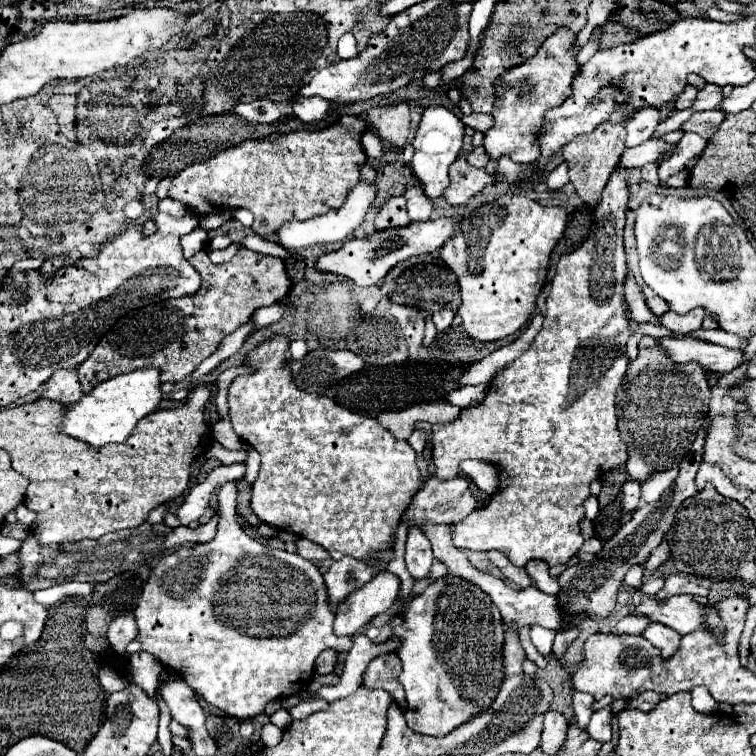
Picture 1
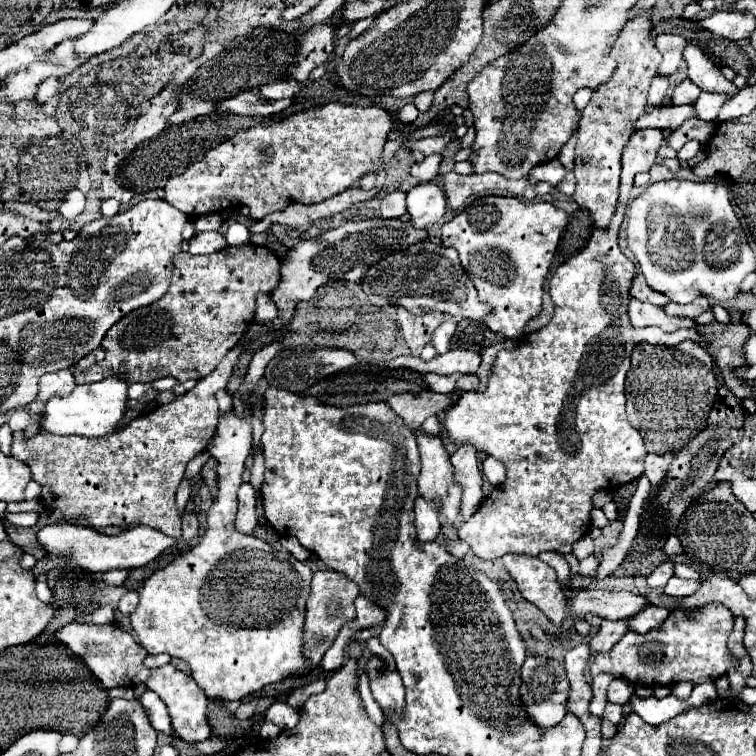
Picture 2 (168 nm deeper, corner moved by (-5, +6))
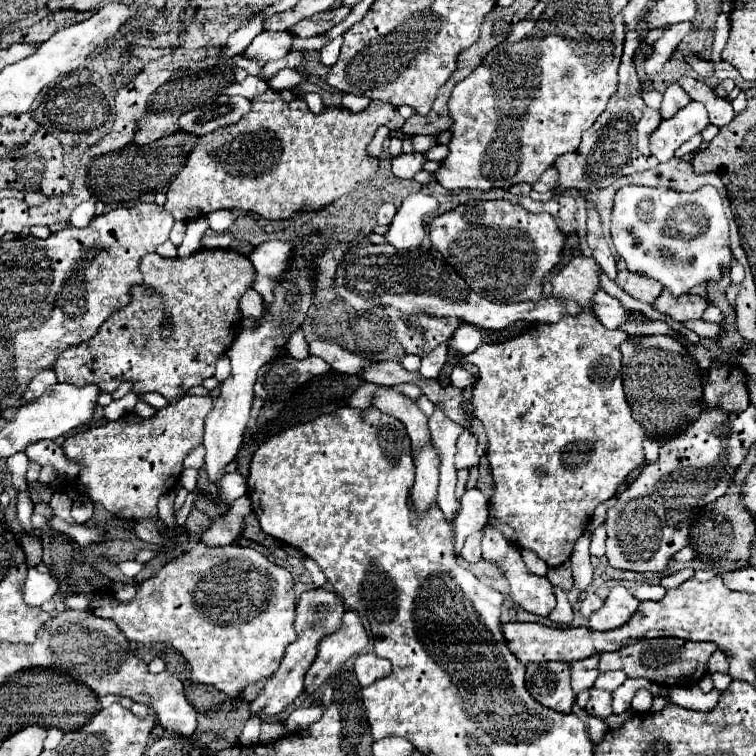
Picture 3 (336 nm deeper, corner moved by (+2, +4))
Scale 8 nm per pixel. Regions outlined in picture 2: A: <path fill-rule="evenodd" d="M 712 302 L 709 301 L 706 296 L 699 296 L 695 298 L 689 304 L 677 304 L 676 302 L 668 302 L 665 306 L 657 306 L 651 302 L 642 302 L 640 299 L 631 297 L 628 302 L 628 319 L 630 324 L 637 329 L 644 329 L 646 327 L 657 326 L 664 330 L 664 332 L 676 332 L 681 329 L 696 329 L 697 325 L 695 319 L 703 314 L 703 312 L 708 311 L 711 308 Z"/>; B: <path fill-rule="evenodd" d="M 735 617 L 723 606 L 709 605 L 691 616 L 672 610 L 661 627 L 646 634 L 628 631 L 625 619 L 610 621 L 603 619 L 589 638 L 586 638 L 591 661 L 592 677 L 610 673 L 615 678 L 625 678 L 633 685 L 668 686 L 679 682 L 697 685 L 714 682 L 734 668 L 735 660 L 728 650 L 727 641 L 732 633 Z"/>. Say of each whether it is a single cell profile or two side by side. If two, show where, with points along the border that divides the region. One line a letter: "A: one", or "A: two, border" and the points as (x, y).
A: two, border (663, 307), (669, 314), (694, 319)
B: two, border (629, 631), (610, 649), (595, 654), (592, 657)

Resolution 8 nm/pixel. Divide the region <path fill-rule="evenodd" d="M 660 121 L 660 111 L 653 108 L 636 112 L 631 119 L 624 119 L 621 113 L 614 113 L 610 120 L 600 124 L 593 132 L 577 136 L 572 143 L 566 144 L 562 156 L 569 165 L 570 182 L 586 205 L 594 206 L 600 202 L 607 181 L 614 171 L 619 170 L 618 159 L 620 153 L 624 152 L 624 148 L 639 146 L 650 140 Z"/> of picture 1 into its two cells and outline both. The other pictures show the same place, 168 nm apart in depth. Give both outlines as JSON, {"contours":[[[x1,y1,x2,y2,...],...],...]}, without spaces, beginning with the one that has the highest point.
{"contours":[[[653,108,643,109,643,111,636,112,633,118,626,119,626,123,624,123,626,130,625,146,639,146,639,144,650,140,660,121,660,111]],[[614,113,610,120,600,124,593,132,587,135,577,136,572,143,566,144,562,150,562,156,569,165,570,182,577,190,578,196,586,205,596,205,600,202,600,196,605,189,607,181,614,171,619,170,618,159,624,152,626,142,626,119,621,113]]]}

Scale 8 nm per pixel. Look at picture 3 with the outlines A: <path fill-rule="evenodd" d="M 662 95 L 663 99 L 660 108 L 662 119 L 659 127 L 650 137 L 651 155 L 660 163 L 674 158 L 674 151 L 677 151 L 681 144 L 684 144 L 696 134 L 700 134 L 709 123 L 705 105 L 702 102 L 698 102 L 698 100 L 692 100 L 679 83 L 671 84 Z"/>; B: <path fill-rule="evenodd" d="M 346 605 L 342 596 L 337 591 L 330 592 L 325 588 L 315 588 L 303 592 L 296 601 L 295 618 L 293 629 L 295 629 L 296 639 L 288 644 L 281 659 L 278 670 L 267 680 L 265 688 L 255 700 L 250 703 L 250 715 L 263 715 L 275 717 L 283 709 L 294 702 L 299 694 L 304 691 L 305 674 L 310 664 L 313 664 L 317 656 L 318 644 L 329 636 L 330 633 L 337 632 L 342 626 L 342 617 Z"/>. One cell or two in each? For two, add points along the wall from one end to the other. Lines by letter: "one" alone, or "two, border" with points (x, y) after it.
A: two, border (692, 100), (672, 116), (662, 119)
B: one

